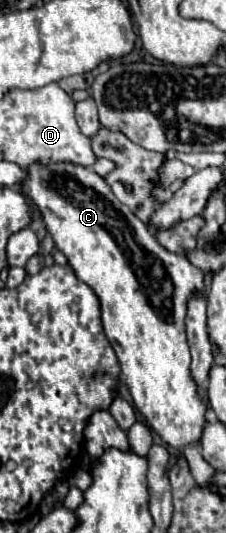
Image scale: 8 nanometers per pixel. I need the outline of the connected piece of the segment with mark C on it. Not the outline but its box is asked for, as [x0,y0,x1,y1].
[23,164,207,450]

